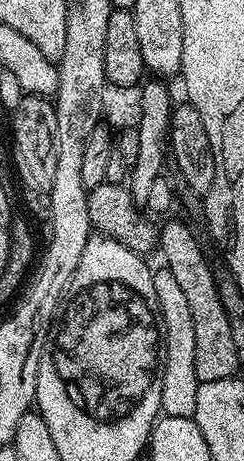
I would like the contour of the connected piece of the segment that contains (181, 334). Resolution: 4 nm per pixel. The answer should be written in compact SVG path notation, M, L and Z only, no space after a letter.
M161 267L154 272L155 296L159 298L161 322L165 324L165 366L163 367L163 395L161 413L167 417L192 417L195 411L195 391L198 387L195 375L195 322L191 320L191 307L179 283L171 271Z

